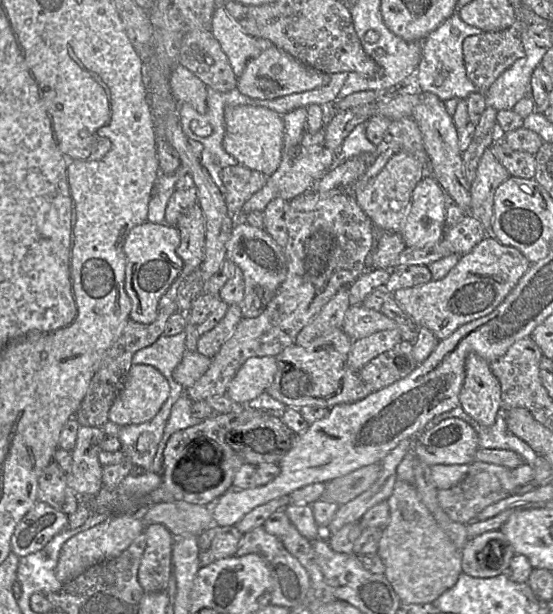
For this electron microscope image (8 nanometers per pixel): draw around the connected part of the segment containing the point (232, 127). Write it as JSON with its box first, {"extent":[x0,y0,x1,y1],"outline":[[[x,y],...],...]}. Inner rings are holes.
{"extent":[223,105,284,177],"outline":[[[229,105],[224,112],[226,132],[223,139],[225,151],[239,164],[267,177],[278,169],[282,159],[284,122],[282,115],[261,106]]]}

